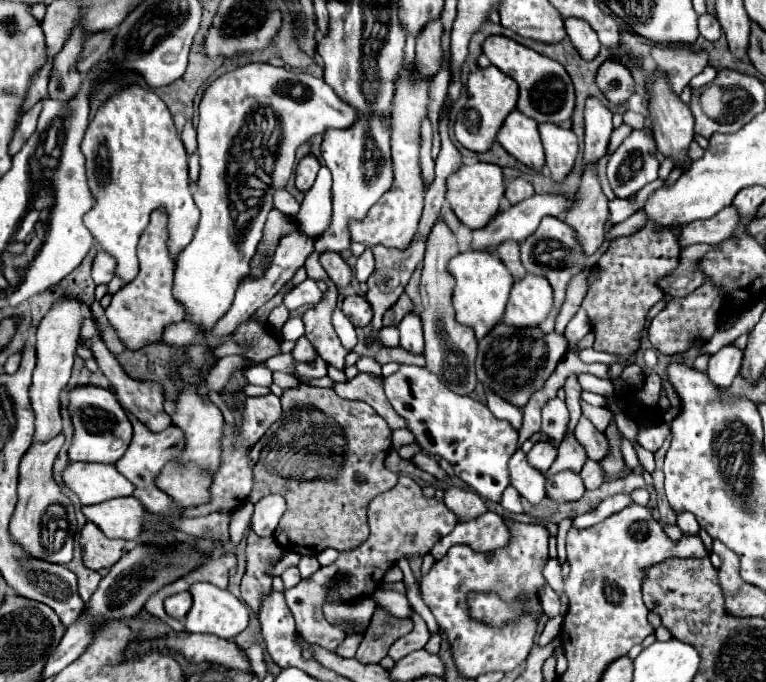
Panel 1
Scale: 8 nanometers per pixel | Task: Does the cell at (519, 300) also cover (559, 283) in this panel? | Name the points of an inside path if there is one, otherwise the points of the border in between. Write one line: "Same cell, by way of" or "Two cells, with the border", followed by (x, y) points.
Two cells, with the border (528, 273), (542, 274), (543, 276), (546, 276), (549, 279), (549, 282), (551, 283), (551, 288), (553, 291), (553, 307), (551, 313), (539, 325)

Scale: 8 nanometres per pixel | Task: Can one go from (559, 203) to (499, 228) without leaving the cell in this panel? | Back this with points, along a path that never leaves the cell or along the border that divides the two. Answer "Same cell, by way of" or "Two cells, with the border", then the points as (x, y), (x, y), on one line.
Same cell, by way of (533, 217)

